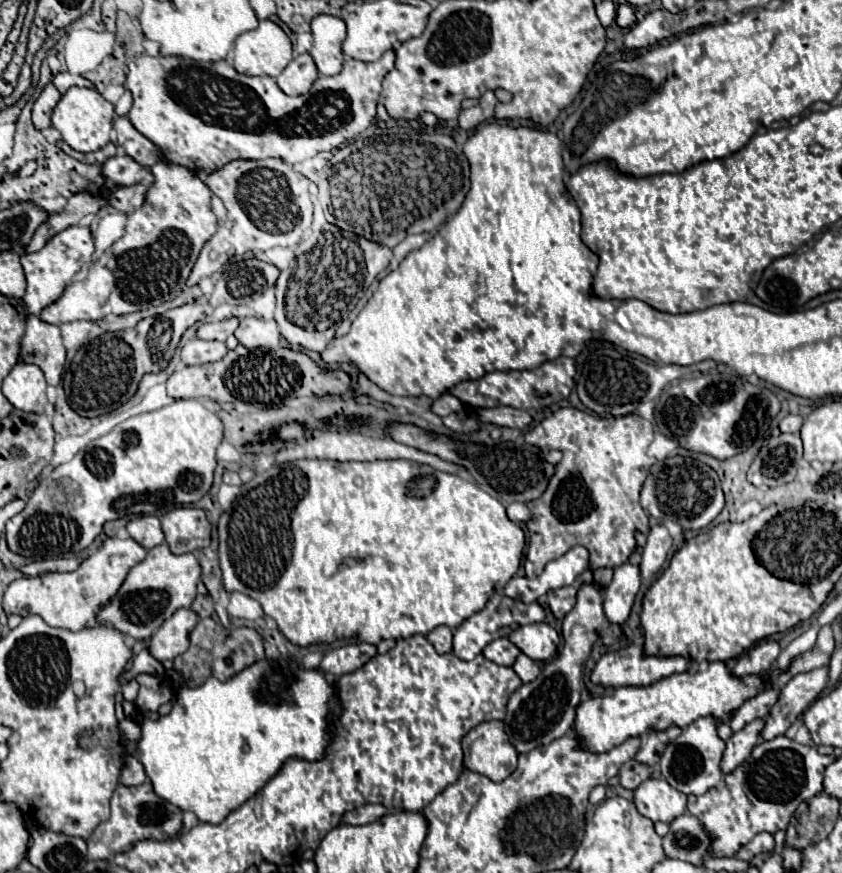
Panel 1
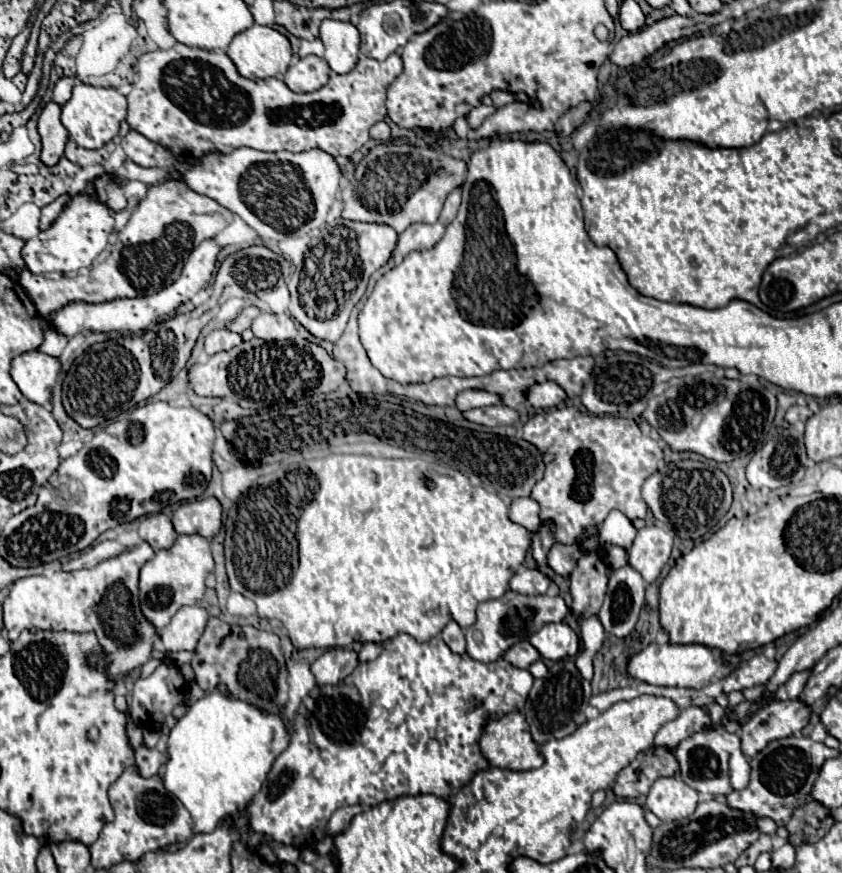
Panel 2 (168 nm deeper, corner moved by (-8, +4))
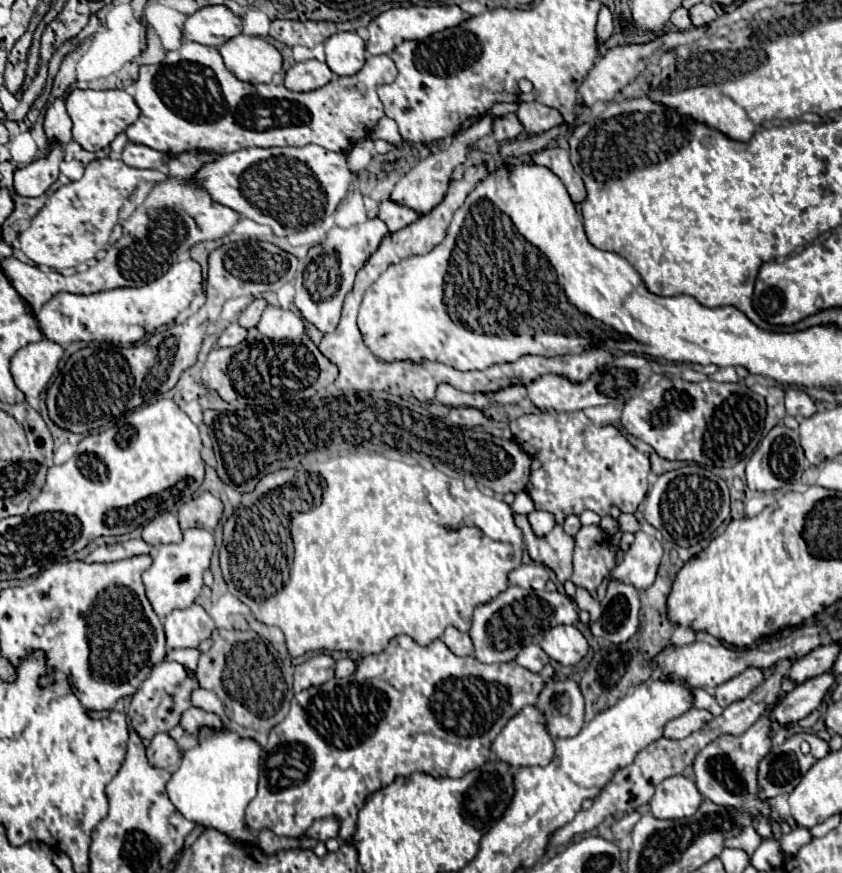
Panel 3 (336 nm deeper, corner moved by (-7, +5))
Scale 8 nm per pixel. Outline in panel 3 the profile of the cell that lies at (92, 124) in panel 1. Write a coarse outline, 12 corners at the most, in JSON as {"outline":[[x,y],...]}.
{"outline":[[71,90],[73,140],[97,152],[141,110],[125,90]]}

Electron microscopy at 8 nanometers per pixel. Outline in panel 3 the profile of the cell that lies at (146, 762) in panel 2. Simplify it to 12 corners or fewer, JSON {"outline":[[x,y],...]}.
{"outline":[[157,734],[147,748],[151,766],[181,762],[181,750],[169,734]]}

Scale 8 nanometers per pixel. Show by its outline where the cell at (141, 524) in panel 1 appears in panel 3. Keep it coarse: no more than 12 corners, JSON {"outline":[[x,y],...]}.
{"outline":[[159,514],[143,528],[143,540],[159,546],[181,542],[177,516]]}

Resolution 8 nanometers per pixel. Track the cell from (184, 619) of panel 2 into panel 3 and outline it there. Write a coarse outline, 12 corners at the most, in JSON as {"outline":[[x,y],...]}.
{"outline":[[199,604],[165,618],[167,648],[197,648],[211,636]]}

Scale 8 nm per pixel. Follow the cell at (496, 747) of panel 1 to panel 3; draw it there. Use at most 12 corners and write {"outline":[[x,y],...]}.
{"outline":[[535,706],[513,716],[493,742],[499,760],[547,766],[555,754]]}

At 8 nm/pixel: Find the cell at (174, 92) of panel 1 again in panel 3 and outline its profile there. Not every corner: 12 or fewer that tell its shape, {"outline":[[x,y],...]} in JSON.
{"outline":[[197,42],[141,66],[125,134],[175,156],[343,152],[385,116],[369,56],[313,92],[247,84]]}

